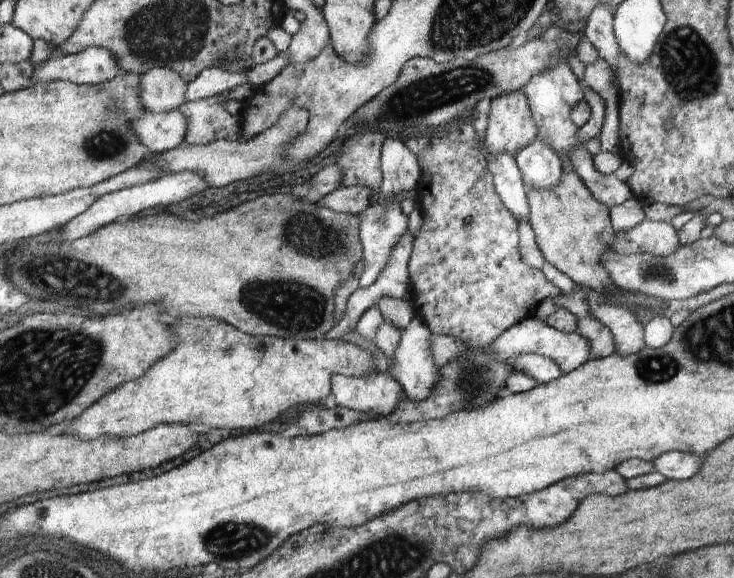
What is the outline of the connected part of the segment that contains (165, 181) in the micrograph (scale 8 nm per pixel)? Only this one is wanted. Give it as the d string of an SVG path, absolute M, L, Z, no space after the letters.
M186 171L166 173L162 175L162 178L158 178L158 180L152 180L152 182L147 182L146 184L105 194L102 198L98 198L98 200L96 200L88 210L80 214L80 216L76 216L76 218L69 220L66 224L57 229L60 230L60 238L62 238L62 240L70 240L70 242L72 242L72 240L90 236L93 232L100 230L100 228L107 224L112 224L127 217L136 216L138 212L148 208L182 202L182 200L186 200L186 198L200 194L200 192L204 191L207 187L208 184L204 182L204 178L202 178L200 172Z

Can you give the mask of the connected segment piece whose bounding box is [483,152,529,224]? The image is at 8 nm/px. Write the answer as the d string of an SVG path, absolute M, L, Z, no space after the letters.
M502 152L498 156L483 155L502 204L512 213L516 224L520 224L520 220L529 222L527 192L515 156L508 152Z

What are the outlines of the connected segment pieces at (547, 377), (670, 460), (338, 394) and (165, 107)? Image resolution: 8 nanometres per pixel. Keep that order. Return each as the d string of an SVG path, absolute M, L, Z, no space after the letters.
M518 354L516 358L504 360L504 366L508 366L514 374L522 372L542 384L558 380L563 375L554 360L538 354Z
M668 452L652 461L656 472L664 478L690 478L700 470L700 456L696 454L682 454L682 452Z
M374 370L368 376L332 376L331 392L335 404L360 414L376 414L390 419L400 400L404 398L401 384L390 372Z
M156 67L140 75L140 100L149 113L164 113L186 102L188 82L171 68Z

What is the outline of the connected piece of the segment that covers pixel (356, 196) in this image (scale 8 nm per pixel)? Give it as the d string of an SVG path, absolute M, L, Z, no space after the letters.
M364 186L340 187L328 196L317 199L316 203L334 212L357 215L371 205L370 194L372 189Z

